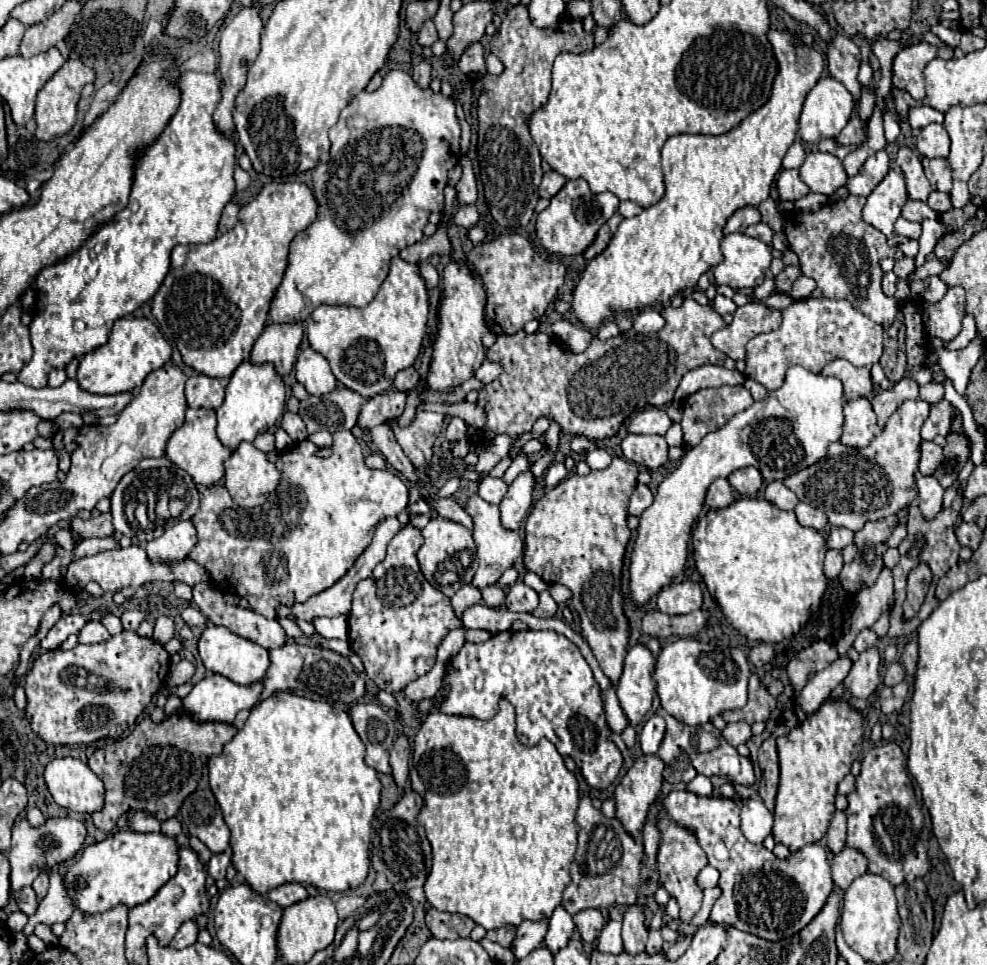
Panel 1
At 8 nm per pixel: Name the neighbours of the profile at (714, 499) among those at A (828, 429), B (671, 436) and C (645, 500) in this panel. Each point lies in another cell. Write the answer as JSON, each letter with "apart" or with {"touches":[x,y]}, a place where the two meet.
{"A":{"touches":[709,486]},"B":"apart","C":"apart"}

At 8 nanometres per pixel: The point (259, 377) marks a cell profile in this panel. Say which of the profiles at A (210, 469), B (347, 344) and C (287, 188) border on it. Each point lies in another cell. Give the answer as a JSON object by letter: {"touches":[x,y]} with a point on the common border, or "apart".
{"A":{"touches":[217,434]},"B":"apart","C":{"touches":[237,367]}}

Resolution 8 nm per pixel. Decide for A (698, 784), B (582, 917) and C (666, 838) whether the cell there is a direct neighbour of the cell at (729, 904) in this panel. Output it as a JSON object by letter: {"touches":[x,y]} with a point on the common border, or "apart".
{"A":{"touches":[697,794]},"B":"apart","C":{"touches":[691,829]}}

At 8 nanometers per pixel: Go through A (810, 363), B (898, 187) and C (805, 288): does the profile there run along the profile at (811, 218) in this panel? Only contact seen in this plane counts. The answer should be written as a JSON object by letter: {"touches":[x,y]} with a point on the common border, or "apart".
{"A":{"touches":[850,300]},"B":{"touches":[869,223]},"C":{"touches":[811,279]}}

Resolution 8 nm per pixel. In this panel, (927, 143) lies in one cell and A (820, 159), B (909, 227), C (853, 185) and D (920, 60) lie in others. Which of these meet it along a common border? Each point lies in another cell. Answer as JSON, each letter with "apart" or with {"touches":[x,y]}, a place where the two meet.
{"A":"apart","B":"apart","C":"apart","D":"apart"}

